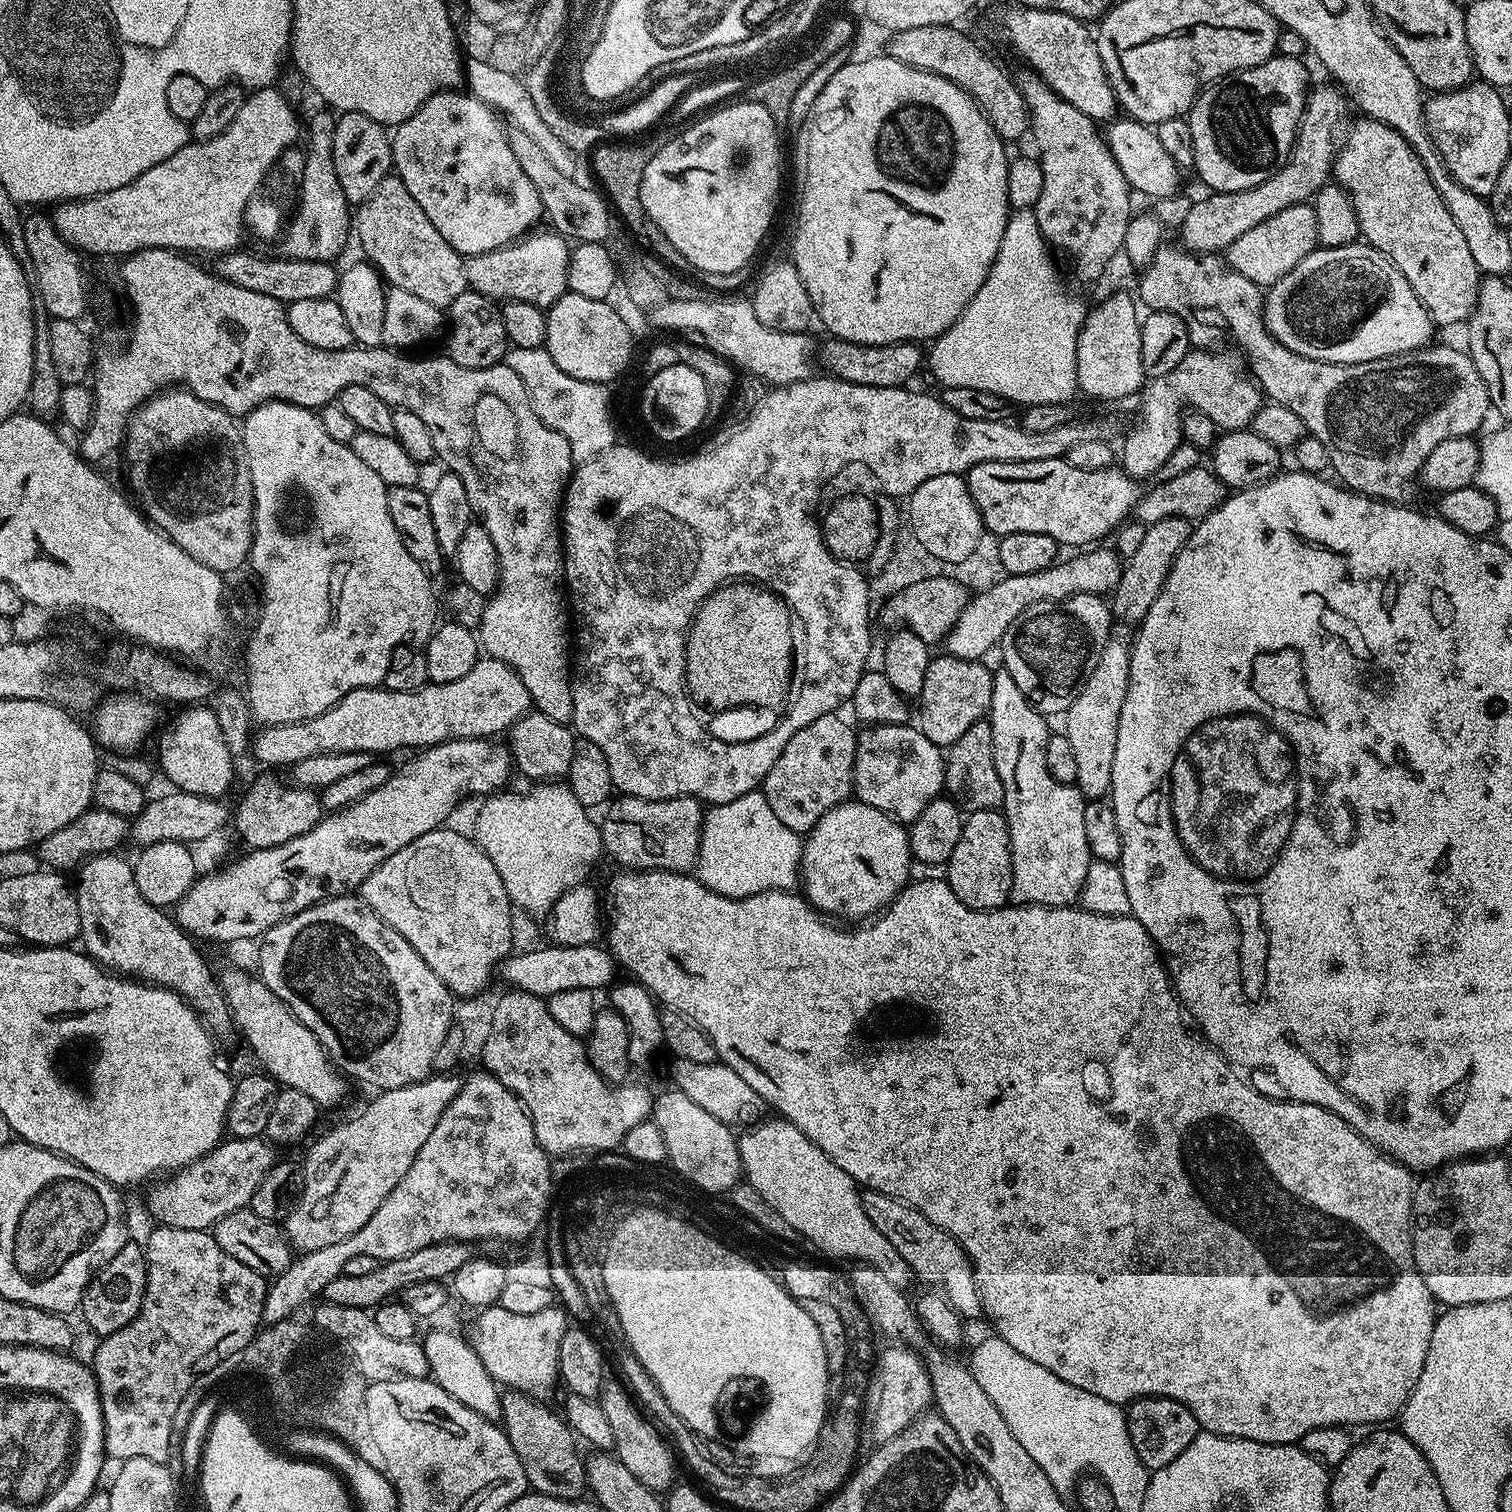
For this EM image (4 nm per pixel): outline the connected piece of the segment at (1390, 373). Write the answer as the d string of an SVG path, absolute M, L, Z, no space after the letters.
M1183 246L1175 247L1157 248L1148 267L1139 273L1139 303L1154 312L1178 314L1178 318L1186 322L1189 341L1200 350L1215 349L1216 328L1225 328L1237 344L1235 347L1244 348L1243 359L1261 393L1271 403L1294 410L1294 414L1302 418L1307 435L1318 438L1318 442L1326 446L1332 463L1331 471L1341 476L1339 479L1343 487L1360 492L1363 496L1375 496L1378 500L1411 501L1408 499L1418 489L1420 471L1434 446L1446 442L1446 438L1476 434L1488 412L1490 416L1486 382L1482 382L1482 374L1478 374L1467 351L1429 346L1416 352L1404 352L1400 356L1387 356L1357 364L1331 364L1306 358L1282 346L1282 342L1275 340L1268 332L1268 327L1264 325L1265 293L1261 285L1232 271L1219 255L1190 252Z

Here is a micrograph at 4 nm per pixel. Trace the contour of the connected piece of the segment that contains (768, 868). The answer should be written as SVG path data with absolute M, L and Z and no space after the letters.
M757 790L750 794L742 794L742 798L734 798L734 802L718 804L705 811L694 875L711 892L729 896L731 900L763 892L792 890L800 880L800 856L803 852L801 833L785 826L778 819L778 814L770 810L770 802L766 802L763 791Z

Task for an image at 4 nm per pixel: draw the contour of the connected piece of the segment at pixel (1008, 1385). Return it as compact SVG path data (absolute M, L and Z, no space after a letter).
M989 1334L985 1340L980 1340L972 1348L970 1367L978 1386L986 1390L986 1398L998 1406L998 1414L1006 1418L1006 1426L1010 1426L1010 1434L1022 1442L1022 1450L1042 1466L1046 1478L1062 1494L1068 1494L1077 1487L1078 1481L1085 1475L1080 1469L1084 1464L1084 1416L1100 1416L1100 1408L1112 1408L1114 1402L1106 1402L1106 1398L1098 1398L1098 1394L1090 1394L1078 1386L1070 1386L1070 1382L1062 1382L1058 1374L1050 1374L1046 1366L1038 1366L1038 1362L1030 1362L1023 1354L1018 1354L1010 1342L1001 1336Z

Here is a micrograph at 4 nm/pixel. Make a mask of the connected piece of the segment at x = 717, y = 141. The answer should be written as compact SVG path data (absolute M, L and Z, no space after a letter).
M743 103L720 106L701 115L696 121L698 121L697 124L694 124L695 122L689 123L684 129L689 128L681 136L674 137L669 144L662 145L660 149L657 147L653 151L640 183L640 201L644 207L644 213L656 223L658 230L662 230L662 234L666 234L670 246L674 246L674 250L678 250L678 254L682 254L682 258L686 258L686 262L690 262L697 273L730 274L731 272L739 272L745 267L743 264L759 250L760 243L763 242L764 235L767 234L768 227L772 224L772 215L776 212L776 195L780 192L781 133L766 107L758 104Z

